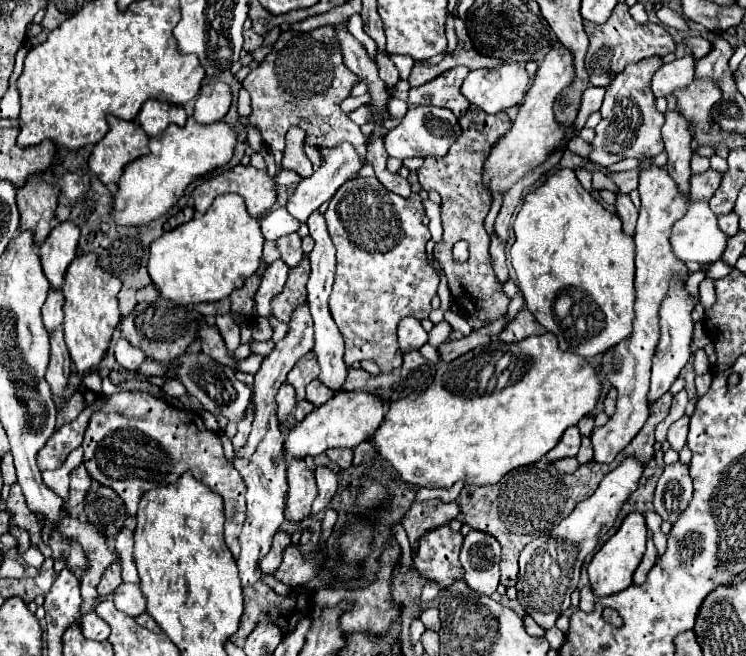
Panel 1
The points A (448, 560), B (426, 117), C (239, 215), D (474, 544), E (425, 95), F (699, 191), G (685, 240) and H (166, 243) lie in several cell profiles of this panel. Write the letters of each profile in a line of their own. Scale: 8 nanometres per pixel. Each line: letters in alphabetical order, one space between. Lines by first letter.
A
B
C H
D
E
F
G

